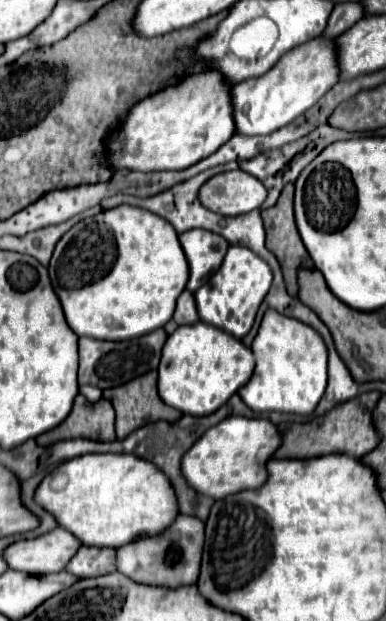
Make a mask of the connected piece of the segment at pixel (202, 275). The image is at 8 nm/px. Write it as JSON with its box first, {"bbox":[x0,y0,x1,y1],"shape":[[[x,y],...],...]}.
{"bbox":[180,229,228,291],"shape":[[[190,229],[180,235],[180,245],[190,265],[190,279],[186,289],[196,291],[220,267],[228,243],[220,235],[206,229]]]}

